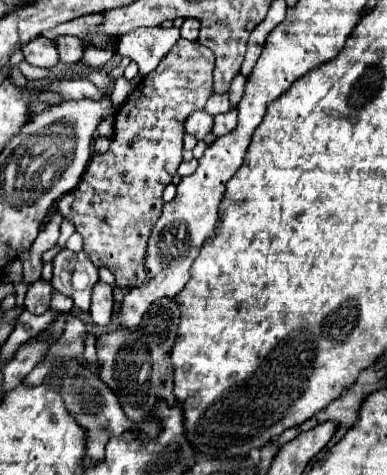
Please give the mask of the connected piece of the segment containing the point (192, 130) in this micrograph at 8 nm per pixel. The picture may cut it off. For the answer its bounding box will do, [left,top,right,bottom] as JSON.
[185,111,213,139]

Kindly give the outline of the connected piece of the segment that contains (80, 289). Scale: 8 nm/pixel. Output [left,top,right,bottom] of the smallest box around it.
[53,249,99,311]

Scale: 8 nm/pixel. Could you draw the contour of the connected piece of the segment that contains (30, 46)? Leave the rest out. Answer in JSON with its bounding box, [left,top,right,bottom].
[23,37,59,67]

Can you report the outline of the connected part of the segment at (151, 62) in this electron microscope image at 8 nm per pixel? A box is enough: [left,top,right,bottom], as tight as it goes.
[117,27,181,75]

